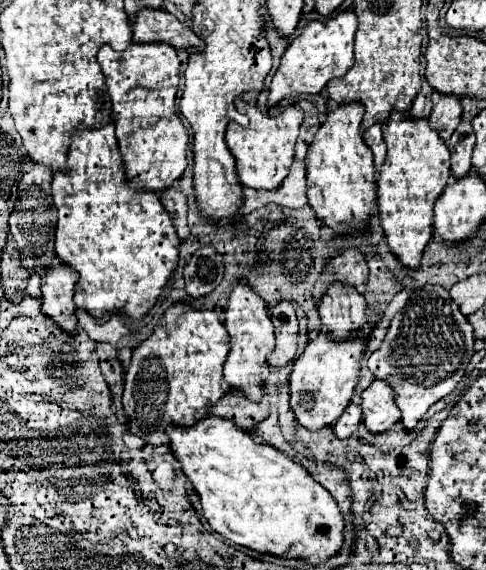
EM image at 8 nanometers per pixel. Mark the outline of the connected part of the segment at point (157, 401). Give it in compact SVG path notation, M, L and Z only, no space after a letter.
M186 303L172 305L162 315L160 325L156 325L154 329L154 335L134 349L130 369L124 375L122 405L128 417L130 433L142 437L146 445L152 445L152 447L168 445L168 435L166 435L168 425L190 427L190 425L196 425L200 419L208 417L210 409L224 395L222 393L222 365L228 351L230 351L230 339L224 325L218 321L216 311L194 311Z

